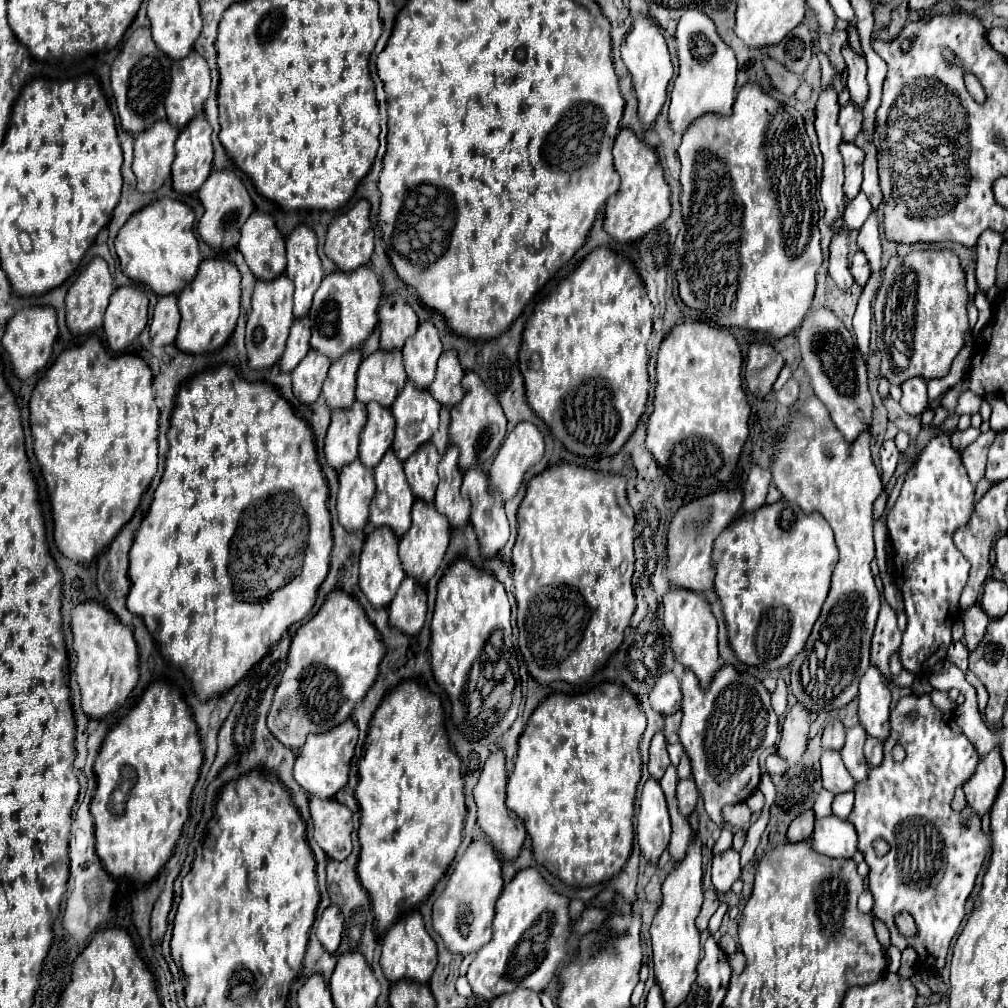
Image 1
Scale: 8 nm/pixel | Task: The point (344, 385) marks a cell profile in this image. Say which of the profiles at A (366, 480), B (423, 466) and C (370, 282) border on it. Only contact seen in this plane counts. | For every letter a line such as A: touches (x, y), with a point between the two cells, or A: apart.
A: apart
B: apart
C: touches (346, 352)

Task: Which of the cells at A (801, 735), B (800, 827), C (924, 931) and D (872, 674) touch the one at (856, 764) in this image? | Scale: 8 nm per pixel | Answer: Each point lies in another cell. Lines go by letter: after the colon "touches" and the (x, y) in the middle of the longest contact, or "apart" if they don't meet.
A: apart
B: apart
C: touches (866, 778)
D: touches (863, 728)

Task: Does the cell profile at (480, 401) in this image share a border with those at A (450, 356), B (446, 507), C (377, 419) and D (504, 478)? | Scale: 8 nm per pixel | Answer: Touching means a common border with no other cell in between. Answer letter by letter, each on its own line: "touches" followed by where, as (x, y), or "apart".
A: touches (462, 391)
B: touches (459, 455)
C: apart
D: touches (498, 448)

